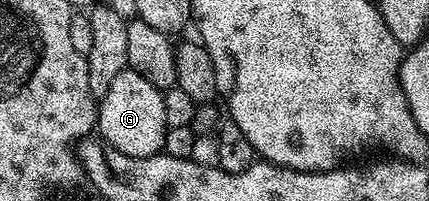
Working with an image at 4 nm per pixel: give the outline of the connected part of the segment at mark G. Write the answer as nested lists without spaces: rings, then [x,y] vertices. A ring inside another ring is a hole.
[[[128,67],[120,71],[98,105],[96,129],[101,140],[116,151],[124,151],[124,155],[133,157],[150,157],[153,153],[163,152],[167,127],[162,94],[163,90],[144,79],[144,75],[136,70]]]

